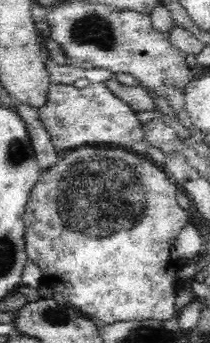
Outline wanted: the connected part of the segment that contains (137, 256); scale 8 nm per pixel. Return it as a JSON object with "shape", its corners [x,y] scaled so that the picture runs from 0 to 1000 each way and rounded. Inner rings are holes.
{"shape":[[[376,426],[357,434],[324,434],[305,455],[276,458],[276,466],[229,490],[195,499],[181,525],[143,557],[124,612],[110,618],[124,656],[124,732],[133,732],[138,758],[162,758],[200,784],[200,828],[252,840],[252,851],[286,851],[314,875],[314,886],[390,907],[410,918],[438,918],[486,936],[486,945],[514,945],[567,933],[676,933],[690,927],[733,927],[800,933],[843,921],[838,913],[838,860],[862,843],[852,813],[886,796],[852,767],[852,746],[838,735],[838,700],[848,682],[895,659],[905,647],[910,615],[867,606],[838,586],[838,560],[857,545],[838,531],[810,522],[781,487],[733,472],[700,452],[619,440],[581,429],[443,429]],[[552,676],[610,676],[610,694],[562,694],[543,688]]]}

